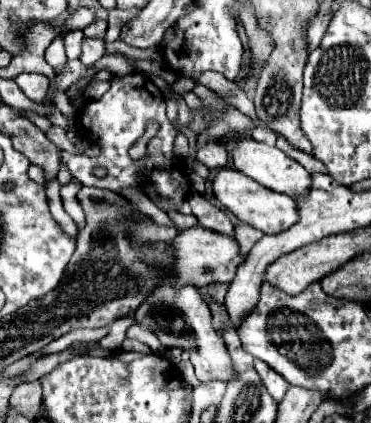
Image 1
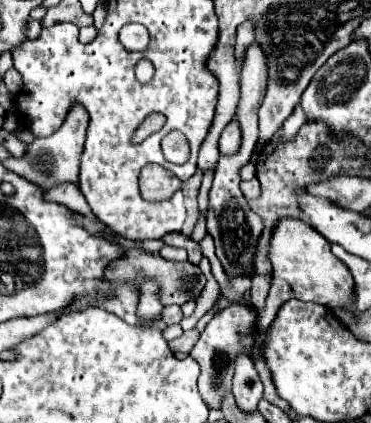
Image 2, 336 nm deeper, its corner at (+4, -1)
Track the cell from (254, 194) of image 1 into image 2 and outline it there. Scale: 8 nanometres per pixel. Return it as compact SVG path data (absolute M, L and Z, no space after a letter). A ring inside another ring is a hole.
M285 217L277 221L271 233L267 257L273 263L273 283L265 307L257 313L257 327L261 331L271 325L279 303L285 299L315 301L325 307L337 309L343 307L345 299L353 297L353 277L349 275L349 269L331 253L329 241L301 219Z

